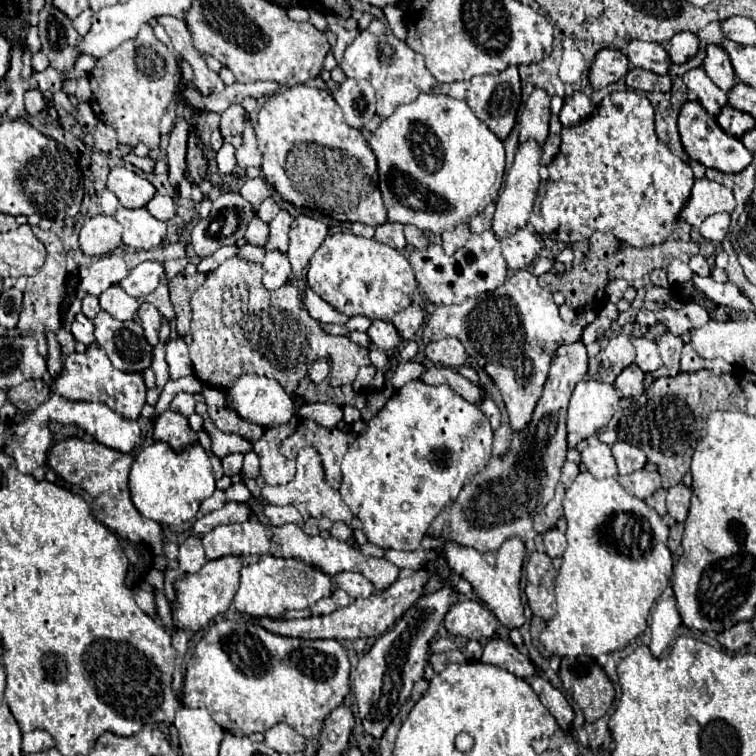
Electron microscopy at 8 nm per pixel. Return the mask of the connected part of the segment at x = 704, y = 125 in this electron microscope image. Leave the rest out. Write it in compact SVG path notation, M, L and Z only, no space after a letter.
M688 101L684 103L682 111L680 111L680 139L684 145L684 151L688 153L688 157L692 161L702 163L704 167L712 167L718 169L722 173L736 173L742 171L744 167L748 167L752 163L752 153L742 145L740 139L728 135L716 121L714 115L706 113L706 109L698 103L698 101Z

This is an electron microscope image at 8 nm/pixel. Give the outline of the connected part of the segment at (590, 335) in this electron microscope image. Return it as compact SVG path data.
M596 317L592 323L588 323L588 327L584 327L584 331L580 333L580 341L582 341L584 345L596 341L600 335L606 333L608 327L610 327L610 319L598 319L598 317Z

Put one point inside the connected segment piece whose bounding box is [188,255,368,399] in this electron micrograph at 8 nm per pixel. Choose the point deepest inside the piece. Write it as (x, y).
(238, 327)

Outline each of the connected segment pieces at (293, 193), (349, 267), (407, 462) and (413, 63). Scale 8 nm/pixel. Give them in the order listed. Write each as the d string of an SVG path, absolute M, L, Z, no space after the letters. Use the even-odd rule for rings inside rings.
M312 85L278 89L262 105L254 123L254 135L262 153L260 167L264 179L282 195L284 201L318 209L324 215L332 211L332 217L338 221L360 221L372 227L386 223L374 153L364 135L344 121L344 115L330 91Z
M342 231L328 235L316 249L310 259L306 283L338 313L346 317L364 315L370 321L390 321L392 315L410 305L416 289L412 265L400 251L374 239Z
M410 381L382 411L368 421L368 429L356 437L342 459L340 497L350 507L352 515L362 521L362 531L368 541L382 549L414 551L427 534L428 525L448 505L458 491L480 473L492 457L492 427L478 405L468 403L456 395L448 385L428 385L424 381Z
M370 31L358 33L358 37L346 47L344 57L340 61L340 69L350 79L366 79L372 83L378 99L376 115L382 119L392 115L398 105L410 103L420 93L432 93L434 89L434 77L424 67L424 57L392 35L374 35Z

